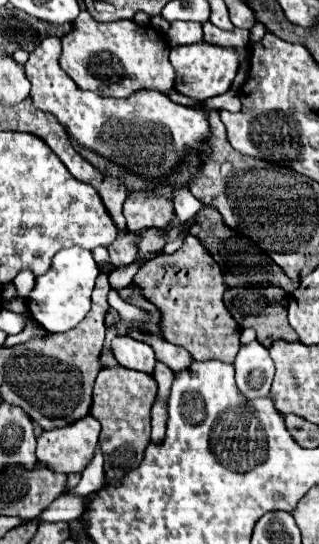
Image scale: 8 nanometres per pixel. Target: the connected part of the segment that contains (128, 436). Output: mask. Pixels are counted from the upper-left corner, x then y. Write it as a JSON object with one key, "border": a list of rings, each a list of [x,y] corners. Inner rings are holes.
{"border":[[[124,367],[102,369],[94,385],[94,403],[90,415],[102,423],[100,445],[104,453],[106,481],[122,479],[128,471],[136,469],[150,443],[150,409],[156,399],[156,381],[140,371]]]}

